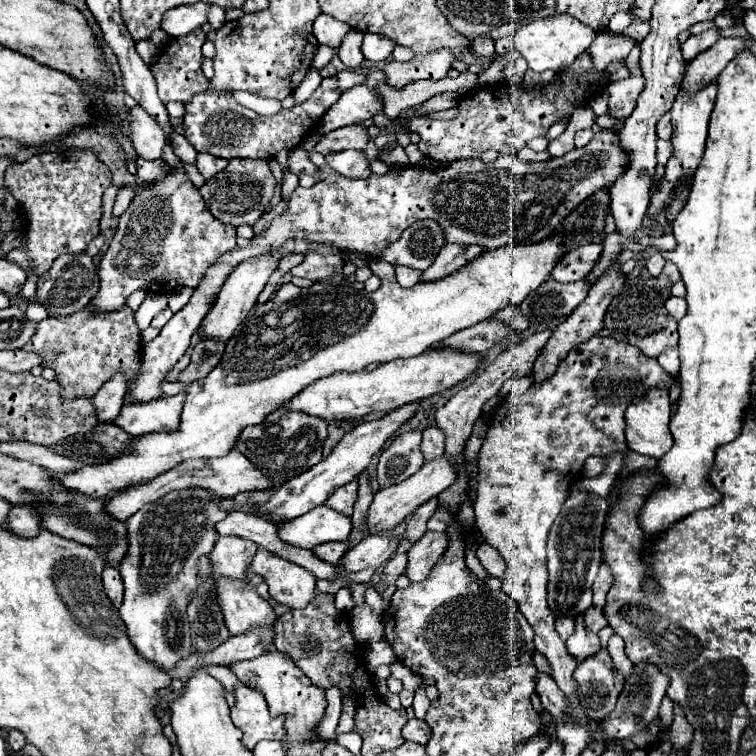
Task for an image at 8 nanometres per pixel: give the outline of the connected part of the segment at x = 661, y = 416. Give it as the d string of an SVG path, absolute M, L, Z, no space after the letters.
M651 388L641 398L635 398L625 410L625 422L627 422L625 436L627 436L629 450L637 454L661 458L673 444L673 438L669 432L669 420L671 420L671 402L669 402L667 388Z

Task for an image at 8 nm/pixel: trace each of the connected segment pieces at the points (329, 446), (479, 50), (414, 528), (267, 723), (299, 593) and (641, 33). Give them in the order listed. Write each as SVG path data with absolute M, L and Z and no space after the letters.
M333 421L328 424L328 437L323 444L323 458L327 458L335 445L339 442L339 440L344 435L344 430L339 426L337 421Z
M477 38L477 42L473 42L473 52L483 56L483 58L493 58L495 56L495 46L493 46L493 38Z
M431 498L431 500L427 500L425 504L421 504L421 506L411 514L411 518L409 518L409 522L407 522L407 536L405 536L407 540L417 542L417 540L427 532L427 520L435 514L437 506L439 506L437 498Z
M237 682L235 704L231 708L231 720L243 730L243 744L253 750L259 740L283 740L283 718L271 718L267 702L261 692Z
M263 548L257 550L253 564L247 570L249 578L253 574L263 576L269 596L289 608L305 608L315 598L317 578L311 572L305 572L305 568L281 560Z
M635 18L633 24L621 36L633 36L637 42L641 42L649 32L651 32L651 26L647 22L643 22L641 18Z

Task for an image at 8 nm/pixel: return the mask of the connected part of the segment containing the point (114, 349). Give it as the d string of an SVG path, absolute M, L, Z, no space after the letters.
M127 306L111 314L93 314L85 308L77 314L45 318L39 322L37 336L25 344L25 350L33 350L43 356L45 368L55 370L63 400L93 398L115 372L125 374L129 390L141 368L141 348L141 332L135 324L133 312Z

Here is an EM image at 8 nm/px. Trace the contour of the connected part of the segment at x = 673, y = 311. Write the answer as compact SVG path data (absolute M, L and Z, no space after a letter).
M671 296L671 298L665 302L665 310L667 310L675 320L681 320L681 316L685 316L685 312L687 312L687 304L685 304L683 298Z

